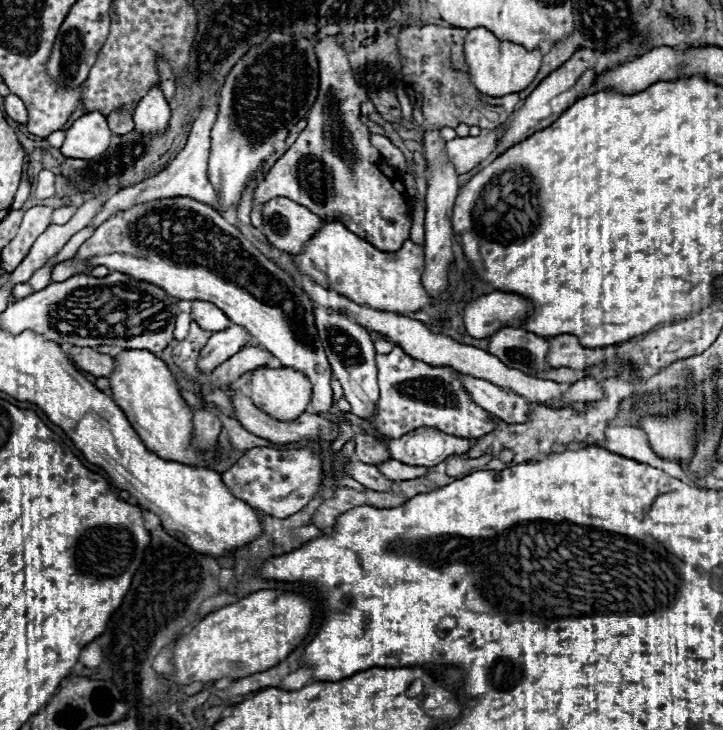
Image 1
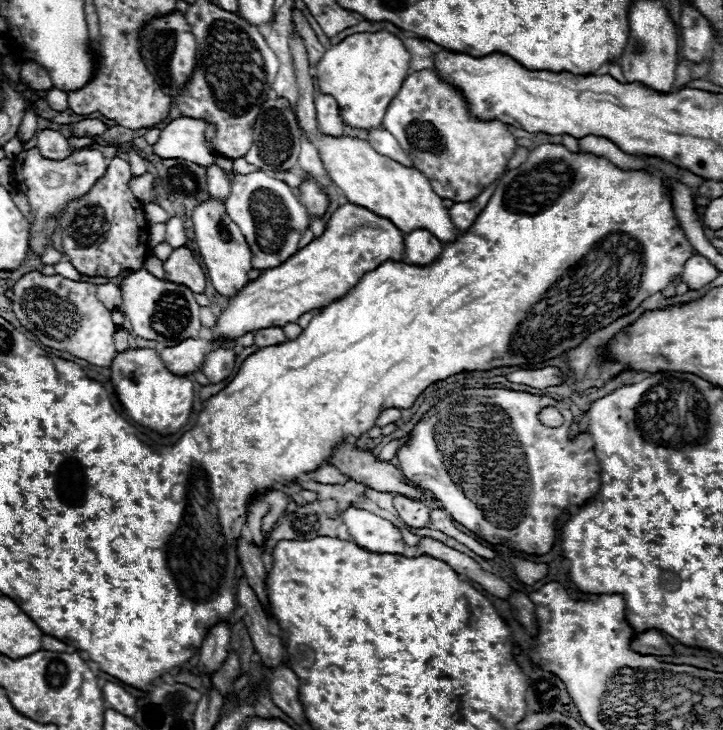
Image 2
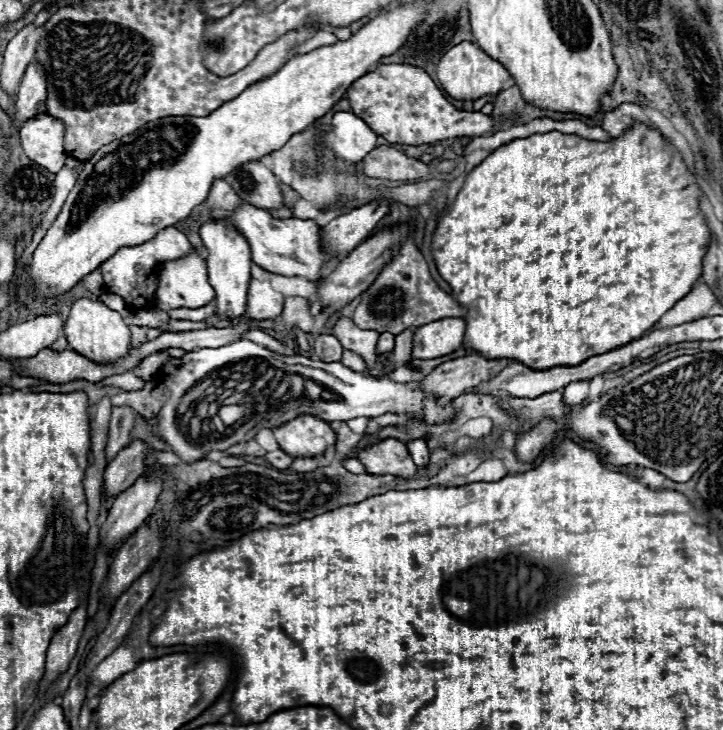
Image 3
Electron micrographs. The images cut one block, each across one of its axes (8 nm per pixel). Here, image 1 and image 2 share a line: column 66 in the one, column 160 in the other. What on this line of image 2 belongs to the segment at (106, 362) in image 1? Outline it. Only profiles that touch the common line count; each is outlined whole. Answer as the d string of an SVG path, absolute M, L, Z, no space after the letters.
M244 334L242 338L232 342L212 342L210 338L196 338L196 340L184 340L172 348L162 348L160 358L164 360L166 368L172 374L192 374L202 366L206 352L216 350L220 346L234 348L234 346L252 346L252 344L254 344L254 334Z

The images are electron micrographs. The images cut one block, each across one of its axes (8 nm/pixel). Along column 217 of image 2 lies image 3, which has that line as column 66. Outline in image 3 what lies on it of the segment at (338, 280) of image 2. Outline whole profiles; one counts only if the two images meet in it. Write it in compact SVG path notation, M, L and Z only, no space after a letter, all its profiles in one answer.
M82 298L74 302L64 326L64 334L74 352L88 356L90 360L100 360L100 364L108 364L108 360L120 360L120 356L126 356L128 348L132 348L130 344L132 334L128 330L128 324L122 320L122 316L110 310L108 306L104 306L102 302L90 298Z

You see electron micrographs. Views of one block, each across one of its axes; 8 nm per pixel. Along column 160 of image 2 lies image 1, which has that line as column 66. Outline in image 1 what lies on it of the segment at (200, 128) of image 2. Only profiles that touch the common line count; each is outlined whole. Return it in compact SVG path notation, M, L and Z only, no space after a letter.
M90 112L78 118L68 130L64 144L60 148L66 158L92 160L106 152L112 132L106 124L106 118L100 112Z

